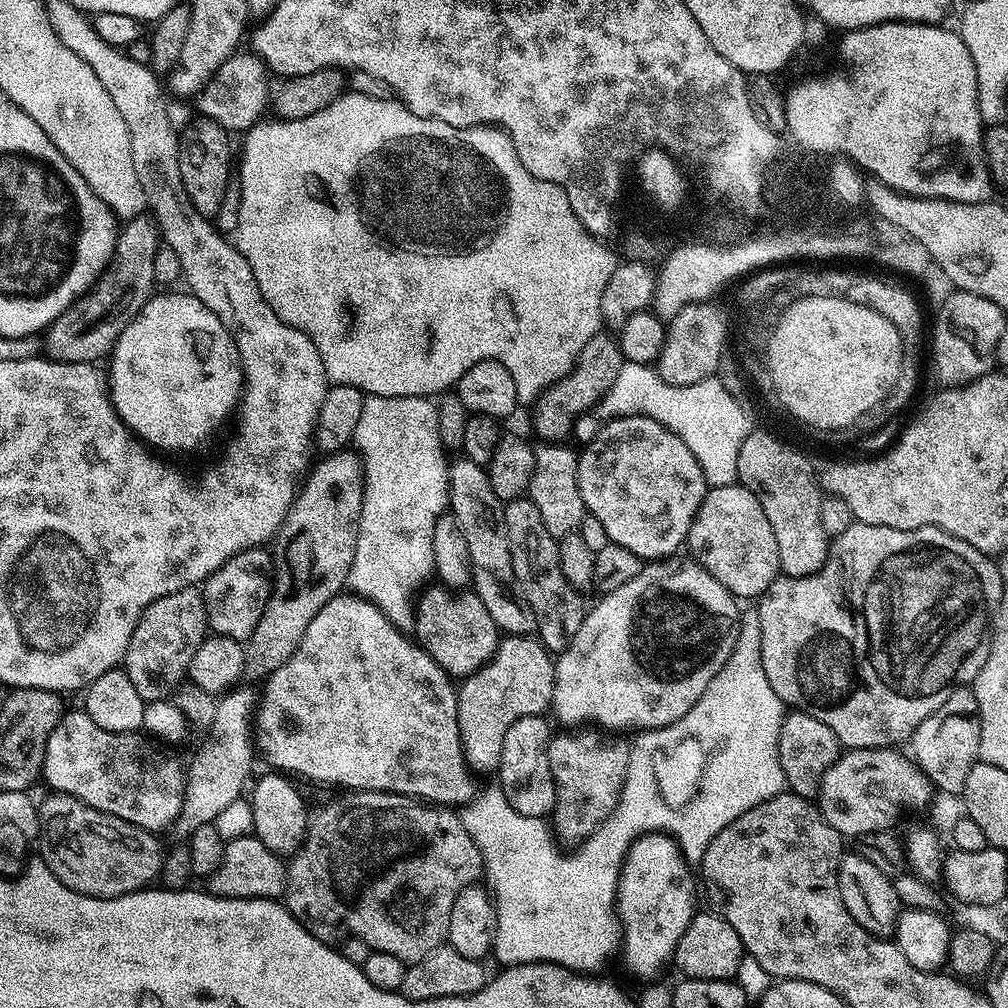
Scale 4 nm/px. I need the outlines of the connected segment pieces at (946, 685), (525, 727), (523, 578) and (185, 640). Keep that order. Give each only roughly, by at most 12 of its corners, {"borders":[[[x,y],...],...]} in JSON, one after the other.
{"borders":[[[854,522],[759,597],[762,670],[845,749],[982,670],[999,563]],[[544,716],[506,730],[499,788],[518,814],[556,801]],[[532,500],[504,505],[510,562],[538,639],[565,652],[586,604]],[[196,586],[138,618],[122,670],[145,702],[185,683],[209,632]]]}

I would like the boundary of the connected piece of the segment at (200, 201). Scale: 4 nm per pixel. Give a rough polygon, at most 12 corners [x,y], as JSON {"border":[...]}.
{"border":[[196,118],[179,137],[182,184],[215,218],[234,176],[230,133]]}

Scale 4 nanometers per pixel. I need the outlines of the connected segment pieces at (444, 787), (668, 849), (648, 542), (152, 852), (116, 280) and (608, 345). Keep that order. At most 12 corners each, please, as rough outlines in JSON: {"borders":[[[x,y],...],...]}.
{"borders":[[[355,594],[267,677],[273,769],[477,795],[458,688]],[[668,836],[628,848],[617,888],[624,955],[656,978],[694,915]],[[617,416],[579,449],[587,515],[643,562],[710,487],[690,446]],[[73,796],[38,807],[58,882],[105,900],[161,879],[153,833]],[[155,223],[119,229],[104,273],[47,329],[66,364],[107,357],[154,295]],[[601,330],[582,346],[572,375],[534,406],[544,442],[564,442],[595,409],[626,363]]]}

